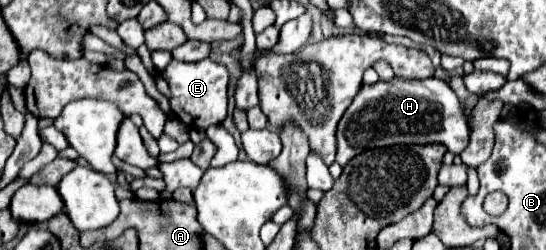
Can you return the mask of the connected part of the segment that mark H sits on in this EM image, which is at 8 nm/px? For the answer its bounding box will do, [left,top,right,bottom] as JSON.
[336,76,470,166]

